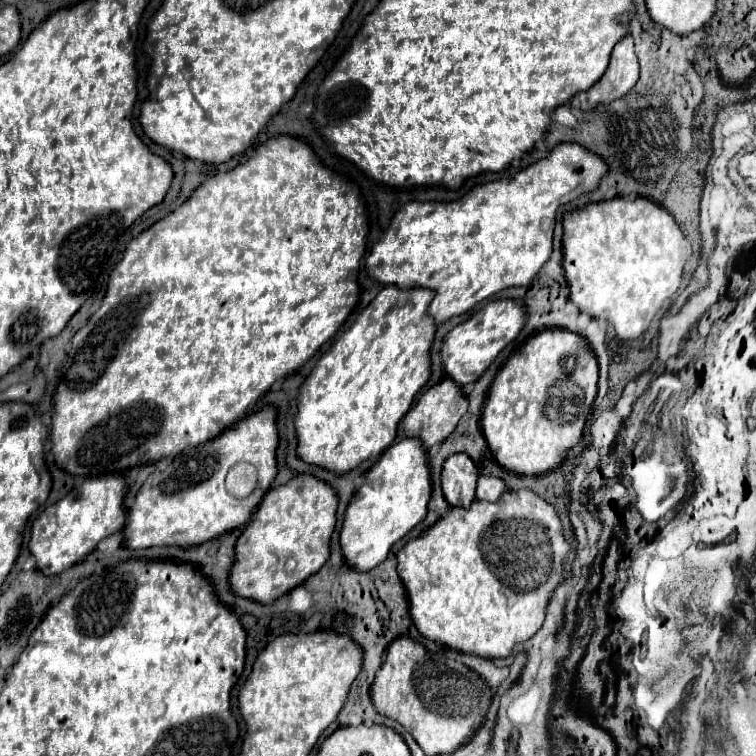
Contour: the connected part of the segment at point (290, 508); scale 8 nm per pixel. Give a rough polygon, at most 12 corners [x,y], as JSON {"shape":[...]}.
{"shape":[[269,489],[239,537],[233,591],[273,603],[331,553],[337,491]]}

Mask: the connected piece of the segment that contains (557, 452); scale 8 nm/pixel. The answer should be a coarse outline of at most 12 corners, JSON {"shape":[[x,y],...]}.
{"shape":[[583,337],[527,339],[493,379],[497,463],[561,467],[597,395]]}

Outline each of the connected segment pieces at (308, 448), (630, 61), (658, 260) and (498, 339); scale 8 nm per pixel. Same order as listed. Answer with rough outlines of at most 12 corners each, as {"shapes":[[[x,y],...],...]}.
{"shapes":[[[387,285],[301,387],[297,453],[347,473],[431,377],[435,291]],[[633,37],[619,41],[607,75],[579,93],[595,111],[627,95],[639,79]],[[645,197],[565,215],[571,301],[641,339],[693,251]],[[495,299],[443,341],[445,373],[477,381],[527,323]]]}

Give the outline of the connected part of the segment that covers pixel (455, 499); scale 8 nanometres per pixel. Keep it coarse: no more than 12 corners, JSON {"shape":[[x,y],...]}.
{"shape":[[465,453],[443,467],[443,493],[453,507],[475,501],[479,471]]}

